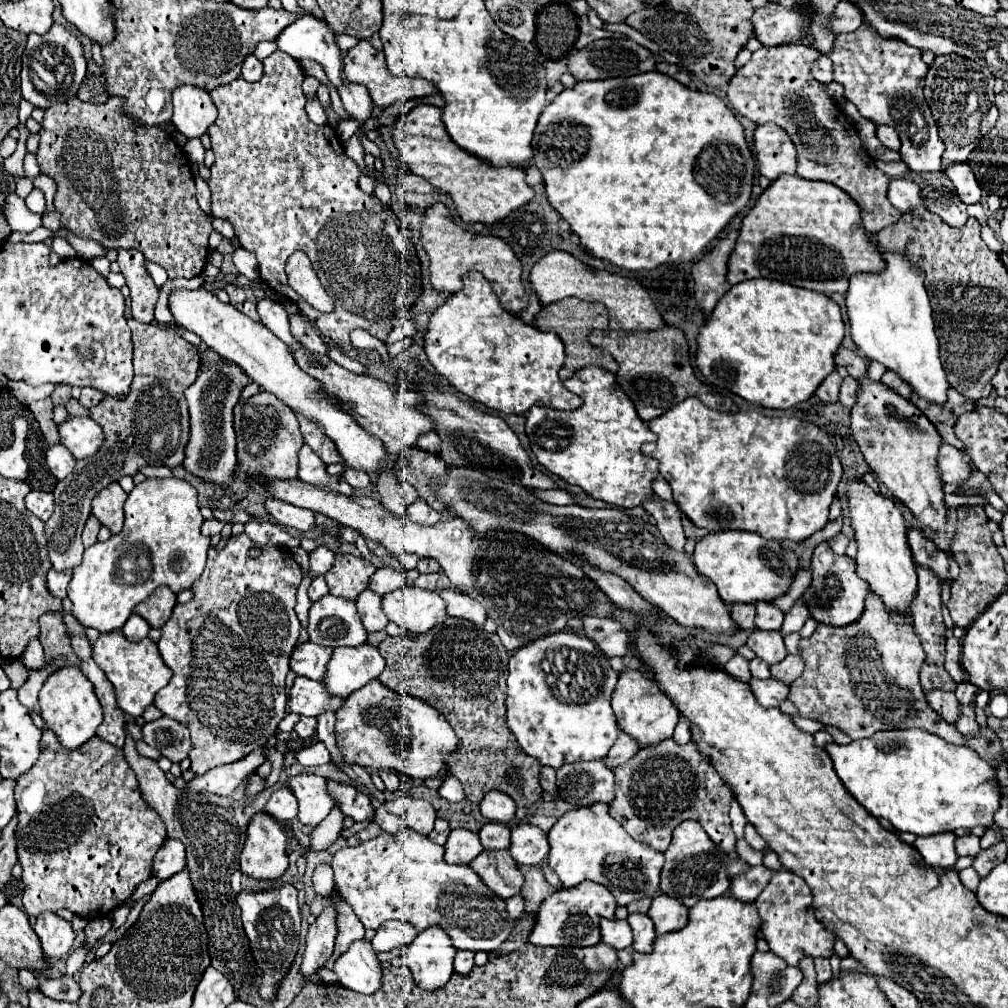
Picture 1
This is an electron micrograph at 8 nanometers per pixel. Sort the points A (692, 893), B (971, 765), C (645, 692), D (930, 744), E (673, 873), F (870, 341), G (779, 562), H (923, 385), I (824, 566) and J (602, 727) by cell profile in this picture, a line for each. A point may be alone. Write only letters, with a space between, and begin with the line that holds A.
A E
B D
C
F H
G
I
J

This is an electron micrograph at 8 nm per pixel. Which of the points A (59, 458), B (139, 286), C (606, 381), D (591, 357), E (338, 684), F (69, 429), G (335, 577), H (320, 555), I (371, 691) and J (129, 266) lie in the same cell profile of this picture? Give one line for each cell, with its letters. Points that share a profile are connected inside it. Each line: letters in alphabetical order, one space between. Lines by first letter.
A
B J
C
D
E
F
G
H
I

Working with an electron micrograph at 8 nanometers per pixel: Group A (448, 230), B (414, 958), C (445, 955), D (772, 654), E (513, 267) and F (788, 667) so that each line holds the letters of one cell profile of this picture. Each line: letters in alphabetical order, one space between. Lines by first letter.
A E
B C
D
F

